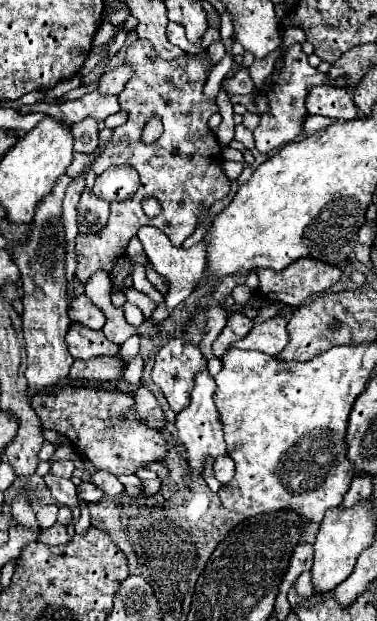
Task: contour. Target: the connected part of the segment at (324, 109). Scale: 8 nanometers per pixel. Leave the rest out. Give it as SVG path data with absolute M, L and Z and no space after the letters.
M318 85L308 91L306 109L310 115L324 115L344 121L352 121L360 117L356 103L352 101L352 95L348 95L346 89L328 87L328 85Z

